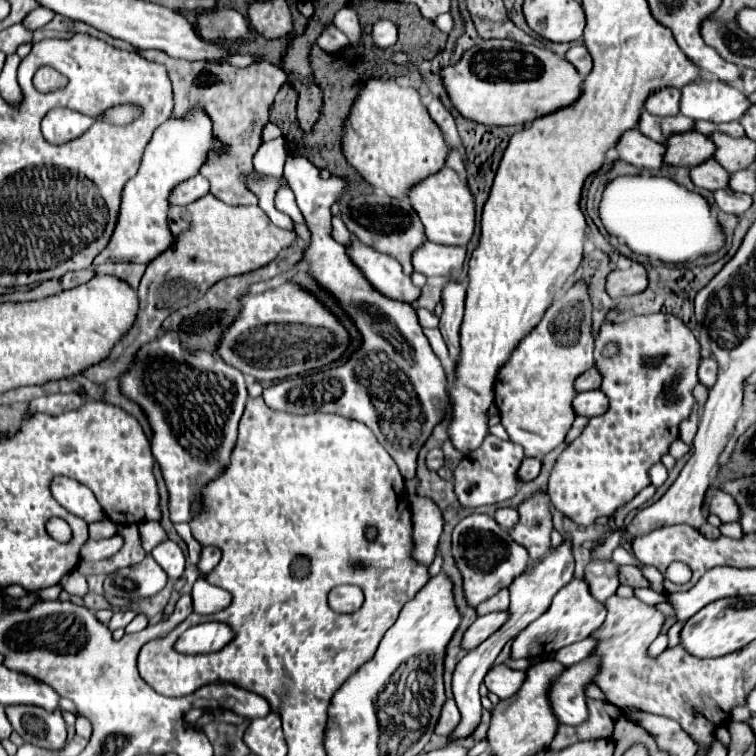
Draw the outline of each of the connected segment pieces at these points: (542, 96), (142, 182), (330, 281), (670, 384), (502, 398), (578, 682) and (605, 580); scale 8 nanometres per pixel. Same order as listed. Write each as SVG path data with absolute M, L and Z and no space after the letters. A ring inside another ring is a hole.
M509 38L485 40L485 44L469 48L457 64L443 66L439 76L449 100L463 118L495 126L531 124L535 118L575 102L583 82L575 66L557 58L551 50L517 44Z
M195 108L187 120L167 120L155 132L151 142L145 148L143 162L139 172L125 184L119 208L119 220L115 232L103 250L93 261L92 266L105 263L115 258L121 262L149 262L159 252L171 246L173 236L167 226L167 196L183 180L195 176L211 148L217 148L221 142L211 134L211 120Z
M295 152L285 162L285 178L295 192L297 206L311 232L311 244L303 250L301 262L307 262L309 276L353 320L361 334L361 346L353 350L349 360L337 368L285 378L271 384L263 390L263 398L269 408L283 412L305 414L317 410L365 422L397 462L401 476L415 478L417 454L429 438L433 426L441 422L445 404L449 402L445 370L421 332L413 306L379 294L347 258L345 246L333 240L329 206L343 192L345 180L321 180L319 170ZM381 416L389 422L389 432L381 432Z
M649 314L633 316L619 324L603 324L595 336L595 368L603 372L603 384L599 390L609 398L609 410L603 416L591 418L583 432L561 452L557 458L551 476L549 476L549 496L551 504L571 518L577 524L589 526L597 516L611 516L619 506L629 502L637 492L649 486L649 468L661 460L669 444L679 436L677 426L683 418L691 414L695 398L691 396L693 386L697 384L697 364L699 364L699 342L693 332L675 316L669 314ZM607 342L619 342L619 356L605 360L601 350ZM667 354L659 368L645 368L641 356Z
M573 284L563 296L555 298L543 320L519 342L507 366L501 368L495 382L495 406L501 414L509 440L523 446L525 456L543 458L557 448L575 414L571 400L575 396L575 378L593 366L593 334L591 334L591 302L587 286Z
M587 658L579 664L565 668L559 680L551 684L551 710L559 716L561 724L581 724L587 718L583 686L597 674L597 658Z
M591 560L583 578L587 578L587 584L591 584L591 596L595 596L599 602L613 596L619 586L615 562L611 560Z

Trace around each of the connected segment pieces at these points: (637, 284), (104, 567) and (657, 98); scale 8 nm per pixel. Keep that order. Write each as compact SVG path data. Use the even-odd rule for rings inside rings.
M635 262L627 270L613 270L611 274L607 274L605 292L611 298L621 298L621 296L637 294L645 290L645 286L647 286L647 272L641 264Z
M119 524L117 532L123 538L123 548L115 556L99 562L99 574L111 574L119 568L133 566L145 558L145 552L143 552L141 540L139 540L139 530L135 524L127 524L127 526Z
M661 88L645 100L645 110L653 116L677 116L681 92L677 88Z

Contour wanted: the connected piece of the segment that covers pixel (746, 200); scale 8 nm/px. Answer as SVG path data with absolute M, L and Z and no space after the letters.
M723 188L723 190L715 190L713 192L715 196L715 202L717 206L723 210L723 212L729 212L729 214L743 214L749 206L751 206L751 196L749 194L741 194L741 192L733 192L729 188Z

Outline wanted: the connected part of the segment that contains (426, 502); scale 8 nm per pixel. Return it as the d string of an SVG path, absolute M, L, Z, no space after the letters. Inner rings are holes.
M417 497L417 503L411 504L413 522L412 536L414 540L413 560L423 566L431 566L435 560L436 548L443 531L444 520L441 518L441 511L430 498Z

